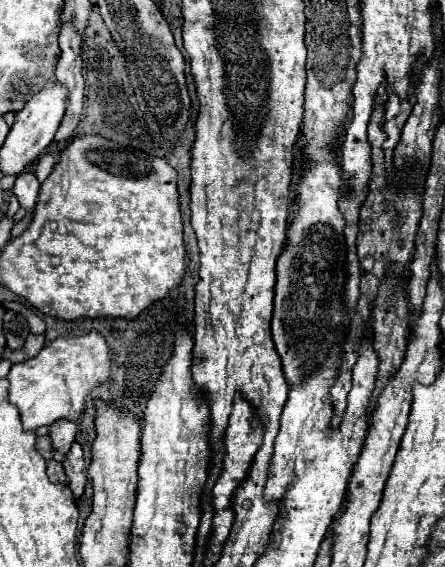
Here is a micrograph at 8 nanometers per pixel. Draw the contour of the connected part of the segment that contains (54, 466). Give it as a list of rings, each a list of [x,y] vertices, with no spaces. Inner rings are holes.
[[[48,461],[48,479],[50,481],[54,481],[54,483],[68,483],[68,477],[66,477],[66,473],[64,473],[64,467],[62,467],[62,463],[58,463],[58,461]]]

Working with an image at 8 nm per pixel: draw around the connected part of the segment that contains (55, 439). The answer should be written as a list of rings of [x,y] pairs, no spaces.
[[[60,419],[60,421],[56,421],[56,423],[50,425],[52,445],[60,453],[68,453],[70,451],[70,445],[76,441],[76,433],[78,433],[76,423],[72,423],[68,419]]]

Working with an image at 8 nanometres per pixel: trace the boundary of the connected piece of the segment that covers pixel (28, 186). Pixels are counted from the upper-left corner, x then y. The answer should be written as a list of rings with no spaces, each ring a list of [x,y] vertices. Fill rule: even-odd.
[[[30,171],[20,173],[20,175],[16,177],[16,183],[14,183],[12,193],[18,197],[18,203],[20,203],[22,209],[32,211],[32,209],[36,207],[38,193],[40,193],[40,183],[38,183],[36,175],[30,173]]]

